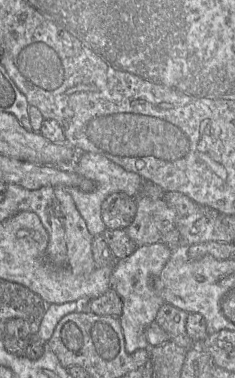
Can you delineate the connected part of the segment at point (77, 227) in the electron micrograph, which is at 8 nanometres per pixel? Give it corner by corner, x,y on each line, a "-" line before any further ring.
65,187
54,188
54,201
61,210
67,247
67,266
76,274
88,274
96,268
91,249
93,236

